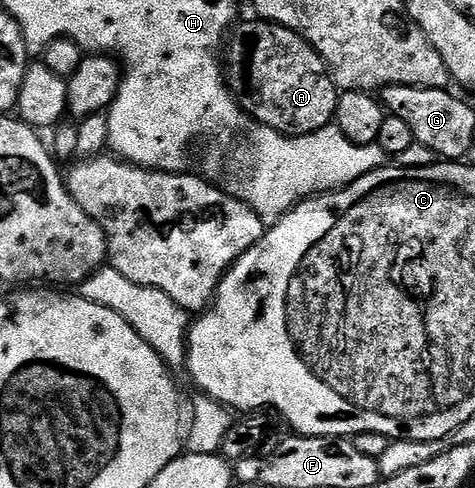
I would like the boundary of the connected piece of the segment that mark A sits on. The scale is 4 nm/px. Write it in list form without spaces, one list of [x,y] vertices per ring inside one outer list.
[[[258,17],[252,20],[252,23],[239,21],[232,26],[221,55],[227,87],[232,97],[239,102],[240,109],[255,122],[280,131],[282,135],[312,135],[314,131],[332,126],[340,92],[323,58],[296,31],[291,31],[279,23],[268,23]]]

